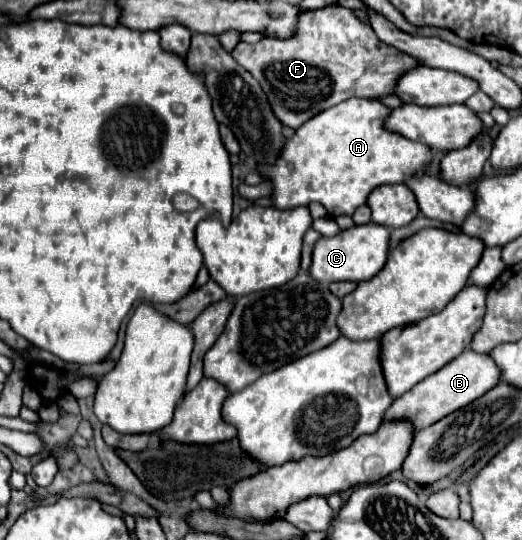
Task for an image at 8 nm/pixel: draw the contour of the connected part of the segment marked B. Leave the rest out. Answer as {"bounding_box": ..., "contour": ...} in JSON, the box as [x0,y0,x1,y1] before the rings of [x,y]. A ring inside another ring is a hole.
{"bounding_box":[385,348,501,430],"contour":[[[467,348],[465,352],[461,352],[461,356],[457,356],[457,360],[451,360],[445,368],[441,368],[441,372],[435,372],[427,380],[419,382],[407,394],[395,398],[391,408],[385,414],[385,420],[407,418],[415,424],[417,430],[423,430],[423,428],[431,426],[435,420],[441,420],[447,414],[451,414],[459,408],[465,408],[467,404],[471,404],[473,400],[477,400],[479,396],[489,392],[493,386],[497,386],[499,380],[501,380],[501,370],[493,362],[493,358],[489,354],[479,354],[479,352],[473,352],[471,348]]]}

